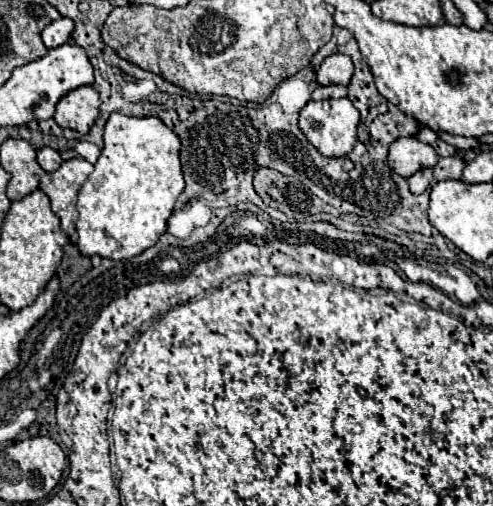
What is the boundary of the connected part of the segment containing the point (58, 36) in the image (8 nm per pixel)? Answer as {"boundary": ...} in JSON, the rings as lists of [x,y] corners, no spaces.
{"boundary":[[[60,18],[42,30],[42,40],[46,48],[56,48],[70,40],[72,30],[74,30],[74,22],[70,18]]]}

